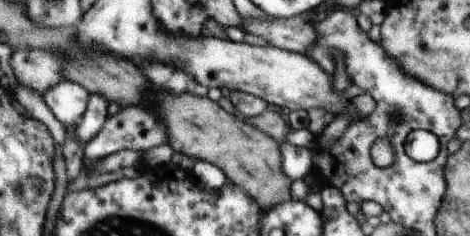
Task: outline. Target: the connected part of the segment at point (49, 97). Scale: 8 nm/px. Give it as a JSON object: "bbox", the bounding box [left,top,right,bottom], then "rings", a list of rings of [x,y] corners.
{"bbox":[41,78,88,129],"rings":[[[64,78],[41,97],[52,115],[66,129],[68,126],[74,127],[82,118],[87,107],[88,92],[83,86]]]}

